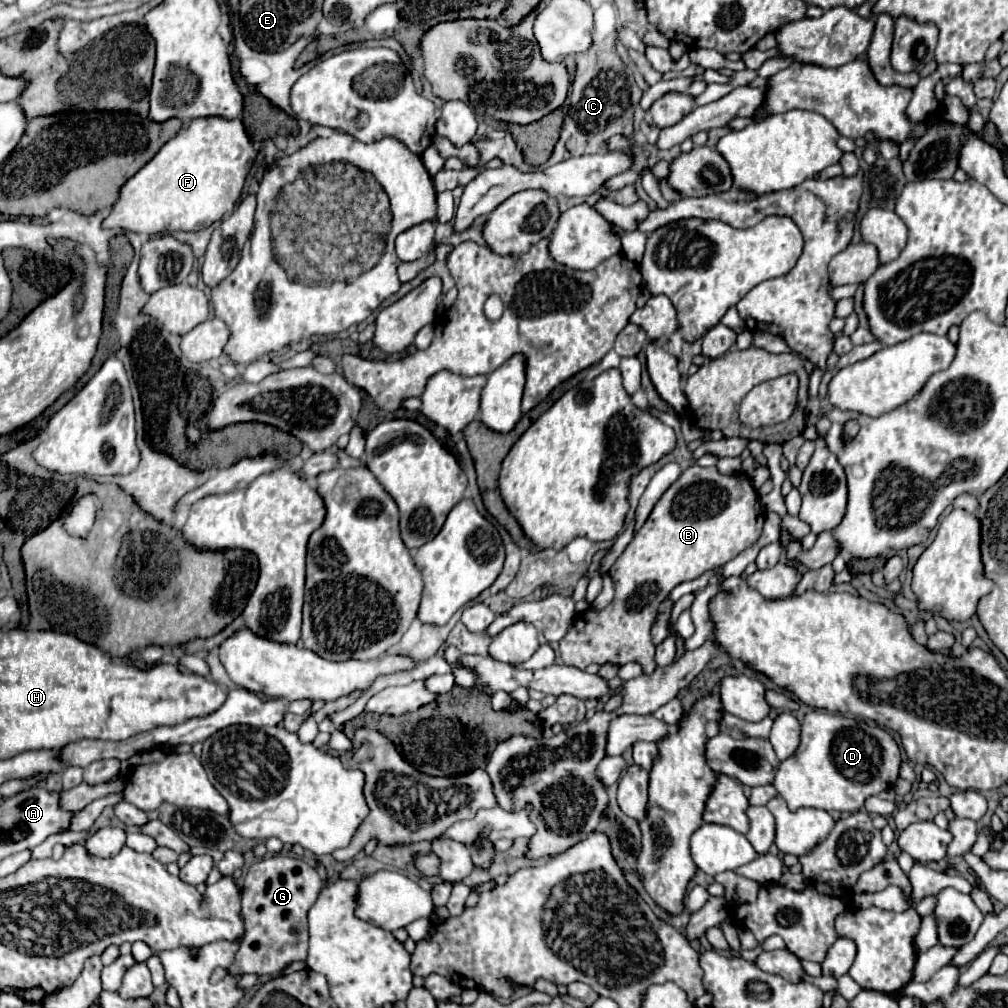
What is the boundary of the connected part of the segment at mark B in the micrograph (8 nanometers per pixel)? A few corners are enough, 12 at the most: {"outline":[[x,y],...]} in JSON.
{"outline":[[689,466],[577,614],[563,662],[655,670],[651,624],[677,584],[761,536],[745,474]]}

